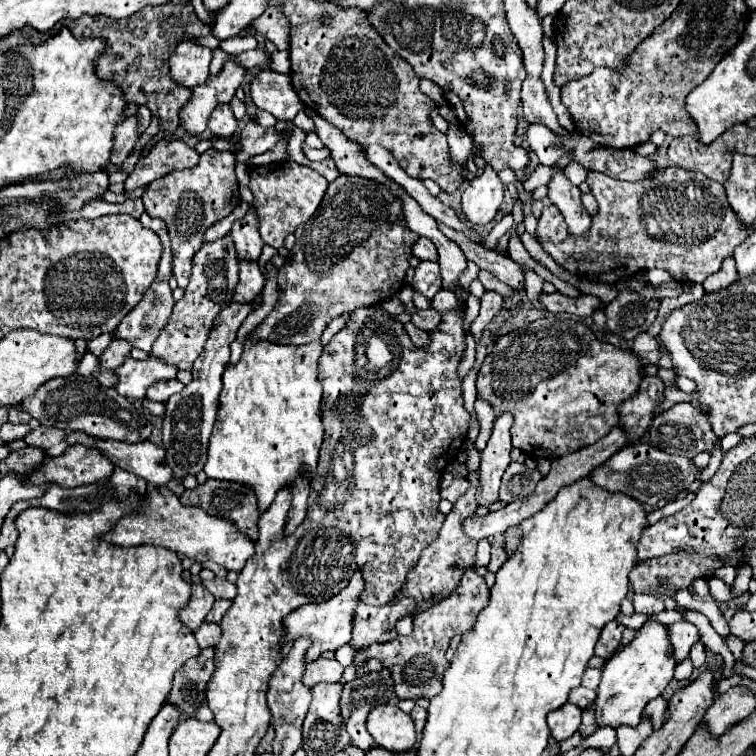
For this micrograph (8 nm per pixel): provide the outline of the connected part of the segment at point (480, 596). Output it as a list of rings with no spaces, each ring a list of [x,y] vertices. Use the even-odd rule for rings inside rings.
[[[467,570],[459,588],[455,588],[455,592],[449,598],[419,612],[413,618],[413,632],[409,636],[397,636],[391,642],[371,644],[369,648],[359,650],[357,654],[377,658],[385,668],[393,672],[395,694],[399,700],[433,698],[441,690],[443,672],[449,668],[445,652],[449,648],[451,638],[455,634],[465,634],[473,628],[477,614],[487,606],[487,596],[489,596],[489,586],[485,584],[483,576],[479,576],[475,570]]]

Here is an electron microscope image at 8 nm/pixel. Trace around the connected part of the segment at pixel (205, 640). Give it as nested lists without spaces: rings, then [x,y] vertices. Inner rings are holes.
[[[205,622],[205,624],[201,624],[199,630],[195,630],[193,634],[195,634],[195,638],[197,638],[199,648],[205,650],[205,648],[213,648],[213,646],[221,640],[223,630],[221,630],[221,626],[215,624],[215,622]]]

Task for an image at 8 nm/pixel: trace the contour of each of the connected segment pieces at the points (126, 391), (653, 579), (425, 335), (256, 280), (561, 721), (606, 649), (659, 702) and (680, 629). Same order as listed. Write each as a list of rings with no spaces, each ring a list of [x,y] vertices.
[[[129,358],[123,366],[117,370],[117,384],[115,390],[131,400],[145,398],[145,392],[149,386],[157,384],[159,380],[171,380],[177,374],[177,368],[171,368],[169,364],[163,364],[161,360],[135,360]]]
[[[675,552],[669,556],[659,556],[659,558],[649,558],[639,562],[629,576],[631,586],[637,592],[645,594],[667,594],[671,596],[679,588],[691,588],[691,582],[697,578],[705,578],[709,572],[715,572],[723,564],[719,562],[719,556],[701,556],[701,554],[687,554],[687,552]]]
[[[407,322],[405,324],[405,330],[407,330],[407,334],[409,334],[409,338],[413,340],[413,344],[415,346],[427,346],[429,342],[431,342],[431,338],[429,338],[429,332],[423,332],[423,330],[419,330],[419,328],[415,328],[411,322]]]
[[[241,260],[239,264],[241,274],[239,274],[239,284],[235,286],[235,296],[233,300],[253,300],[265,284],[261,266],[257,260]]]
[[[567,702],[563,704],[561,708],[557,708],[555,712],[551,712],[547,716],[547,724],[551,728],[551,736],[557,740],[557,742],[563,742],[567,738],[571,738],[577,730],[579,730],[579,724],[581,724],[581,708]]]
[[[617,620],[607,624],[607,628],[603,628],[603,632],[599,636],[599,644],[595,646],[595,654],[609,660],[623,640],[623,630],[625,630],[625,626],[619,624]]]
[[[657,696],[655,700],[651,700],[651,704],[645,706],[643,714],[647,714],[653,722],[653,728],[659,728],[659,724],[663,724],[663,716],[667,710],[667,700],[663,696]]]
[[[679,620],[675,624],[671,624],[671,642],[673,642],[673,648],[675,648],[675,658],[677,662],[685,660],[687,654],[689,654],[689,648],[701,638],[699,630],[687,622],[687,620]]]

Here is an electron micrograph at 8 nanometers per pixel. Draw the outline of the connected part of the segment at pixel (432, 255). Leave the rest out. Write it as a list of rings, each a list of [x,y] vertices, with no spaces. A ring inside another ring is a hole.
[[[419,238],[413,246],[413,256],[421,258],[421,260],[437,260],[437,248],[431,240]]]

